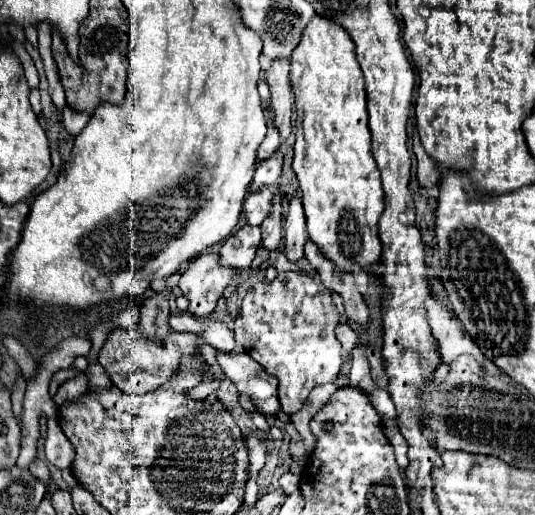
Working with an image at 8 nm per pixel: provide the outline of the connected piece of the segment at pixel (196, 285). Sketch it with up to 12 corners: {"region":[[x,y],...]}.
{"region":[[219,254],[196,257],[178,283],[188,311],[210,315],[236,275]]}

